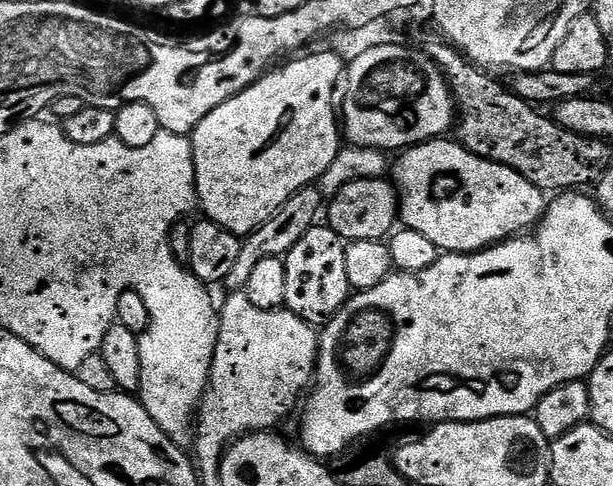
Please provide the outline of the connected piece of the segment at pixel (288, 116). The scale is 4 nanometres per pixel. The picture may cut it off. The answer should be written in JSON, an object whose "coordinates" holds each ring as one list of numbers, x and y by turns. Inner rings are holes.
{"coordinates":[[319,51,316,55,307,54,300,54,298,57,287,61,292,61,292,63,284,62,279,65,284,65,284,67,276,66,274,69,268,70,252,87,246,87,239,95,234,95,229,101,217,105,217,109,213,109,213,113,209,113,209,117,205,117,205,121,201,121,201,125,197,125,189,136,191,148,193,149,193,161,195,162,195,193,198,206,201,211,203,207,202,214,206,218,211,219,217,225,221,225,221,229,229,229,229,233,240,237,252,235,258,227,265,225,265,221,269,221,269,217,273,217,281,210,285,205,285,201,289,201,289,197,297,194,302,187,318,184,323,178,325,169,329,169,329,165,333,165,333,161,339,155,341,150,341,119,337,114,335,86,338,83,340,86,341,80,344,78,345,63,342,63,331,51]]}

